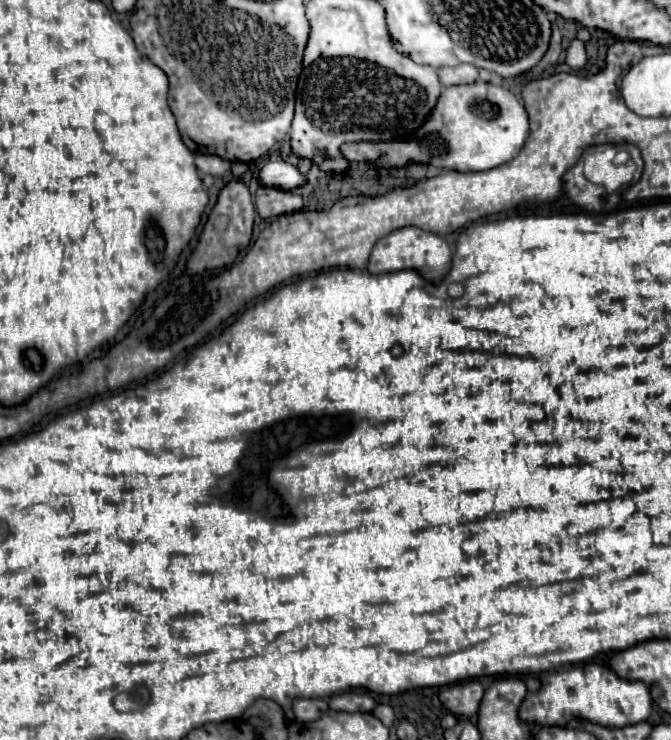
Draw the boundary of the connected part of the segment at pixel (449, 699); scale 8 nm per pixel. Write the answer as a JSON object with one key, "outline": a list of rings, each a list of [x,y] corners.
{"outline":[[[476,680],[468,684],[448,686],[440,692],[442,704],[456,716],[474,716],[478,712],[482,696],[484,696],[484,688]]]}

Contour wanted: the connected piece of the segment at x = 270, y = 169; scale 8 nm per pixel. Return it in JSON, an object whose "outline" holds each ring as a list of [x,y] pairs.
{"outline":[[[270,160],[268,164],[264,164],[264,168],[260,172],[260,182],[264,186],[292,190],[292,188],[304,184],[304,176],[296,166],[292,166],[284,160]]]}

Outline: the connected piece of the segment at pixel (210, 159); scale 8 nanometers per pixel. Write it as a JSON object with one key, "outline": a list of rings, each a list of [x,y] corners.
{"outline":[[[198,154],[196,156],[196,168],[202,174],[210,174],[210,176],[224,176],[230,170],[230,162],[220,158],[220,156],[206,156],[206,154]]]}

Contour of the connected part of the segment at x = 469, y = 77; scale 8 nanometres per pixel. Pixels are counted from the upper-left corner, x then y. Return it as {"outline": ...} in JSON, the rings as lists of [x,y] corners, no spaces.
{"outline":[[[458,64],[458,66],[446,66],[438,70],[438,78],[442,86],[452,84],[468,84],[478,80],[478,68],[472,64]]]}

